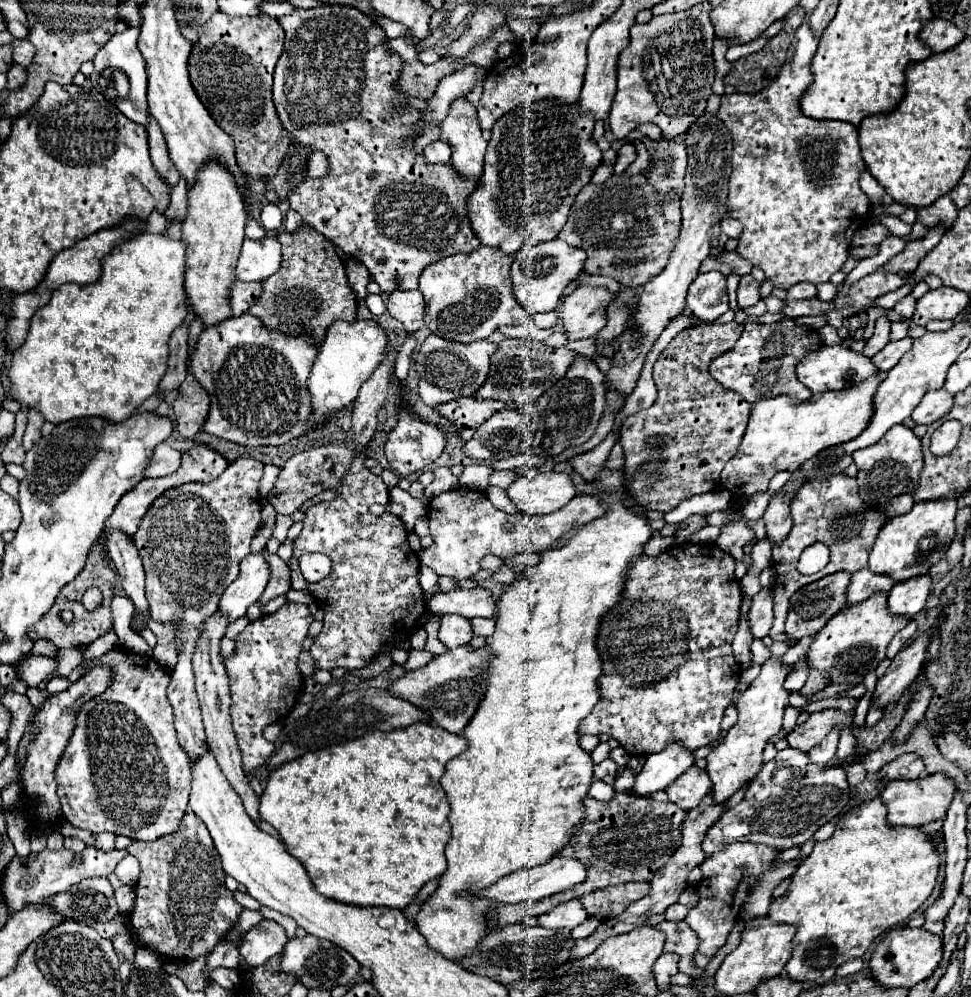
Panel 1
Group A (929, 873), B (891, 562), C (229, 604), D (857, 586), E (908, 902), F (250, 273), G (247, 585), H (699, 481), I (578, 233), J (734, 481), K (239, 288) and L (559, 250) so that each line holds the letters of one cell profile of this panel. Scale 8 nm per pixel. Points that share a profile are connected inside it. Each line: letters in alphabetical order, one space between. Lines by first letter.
A E
B
C G
D
F
H
I
J
K
L

